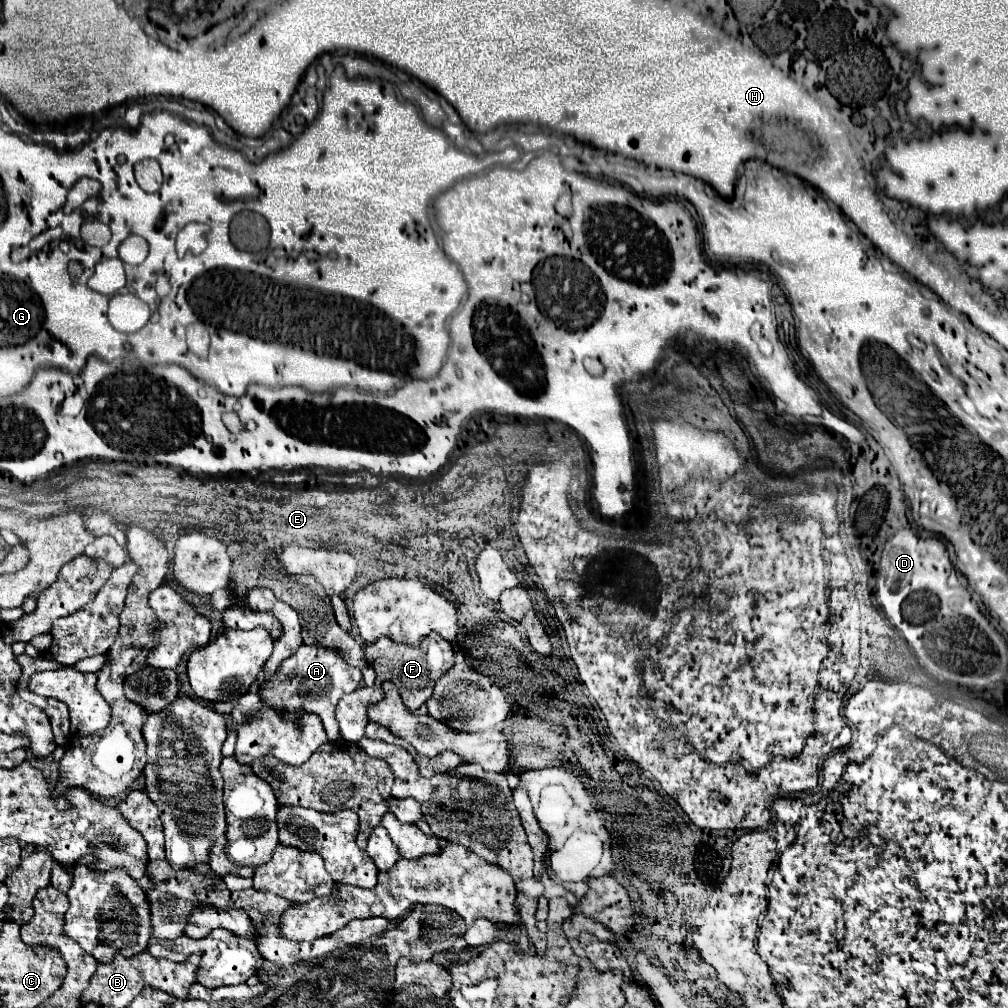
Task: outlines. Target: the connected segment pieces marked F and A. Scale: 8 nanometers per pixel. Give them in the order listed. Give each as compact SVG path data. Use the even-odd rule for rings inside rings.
M432 632L428 636L424 636L420 640L418 646L408 646L408 644L396 644L392 638L378 638L374 644L368 644L364 648L366 652L366 660L368 664L376 670L376 684L382 684L386 680L392 680L406 704L406 708L410 712L414 712L416 708L420 708L432 694L434 682L444 674L442 666L438 662L434 662L434 656L428 654L428 642L446 642L446 672L454 666L454 658L456 658L456 650L454 644L444 640L440 634Z
M302 644L296 650L296 654L284 660L278 672L274 674L274 680L270 680L274 688L292 688L292 716L298 716L298 712L314 712L322 718L328 740L340 738L340 730L334 718L334 708L338 700L344 694L356 690L360 682L362 682L362 672L350 666L344 658L340 658L336 650L322 648L322 646L308 646L308 644Z

